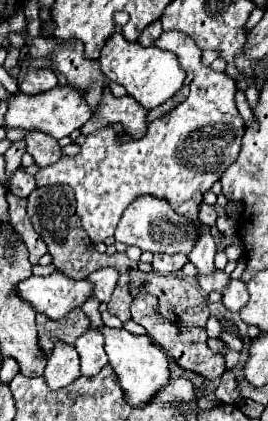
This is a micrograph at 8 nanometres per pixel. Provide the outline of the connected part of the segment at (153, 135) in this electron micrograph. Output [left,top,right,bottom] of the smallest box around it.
[35,32,245,242]

